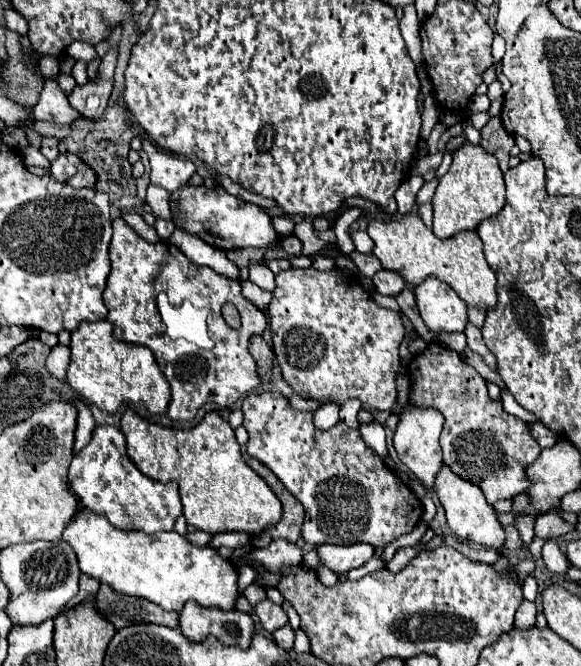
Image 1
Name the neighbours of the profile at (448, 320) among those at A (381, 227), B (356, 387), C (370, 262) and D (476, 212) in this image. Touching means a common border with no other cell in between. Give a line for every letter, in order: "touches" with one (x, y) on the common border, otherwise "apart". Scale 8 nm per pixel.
A: touches (445, 283)
B: apart
C: apart
D: apart

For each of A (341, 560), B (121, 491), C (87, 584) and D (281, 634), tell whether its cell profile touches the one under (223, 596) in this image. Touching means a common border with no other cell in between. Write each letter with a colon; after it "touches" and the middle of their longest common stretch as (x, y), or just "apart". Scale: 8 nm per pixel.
A: apart
B: touches (121, 528)
C: touches (91, 576)
D: apart

